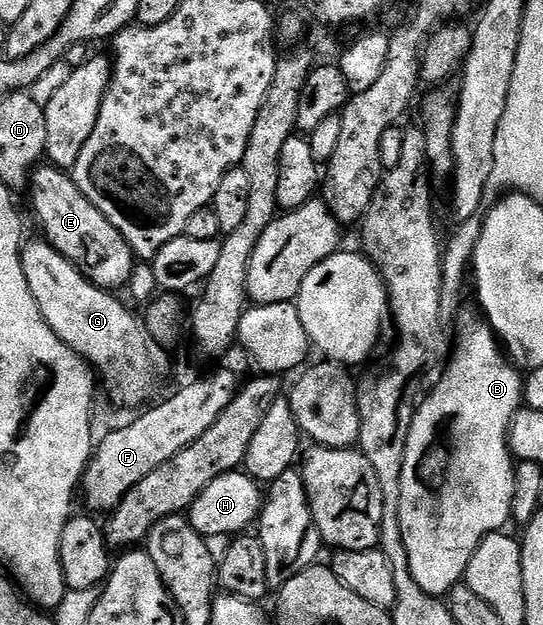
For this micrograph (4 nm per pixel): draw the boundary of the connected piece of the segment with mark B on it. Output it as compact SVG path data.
M485 322L466 323L462 327L462 340L458 343L458 352L453 352L449 360L450 368L442 375L438 388L421 404L417 404L414 420L408 433L407 449L404 453L403 477L400 485L400 529L403 531L403 544L408 553L408 565L413 579L419 583L422 590L428 594L444 597L447 596L455 583L463 580L468 569L468 561L472 553L481 545L488 535L501 532L507 522L511 522L510 510L514 504L514 484L516 482L516 459L510 450L510 424L514 422L524 403L524 375L521 370L500 350L499 340Z

